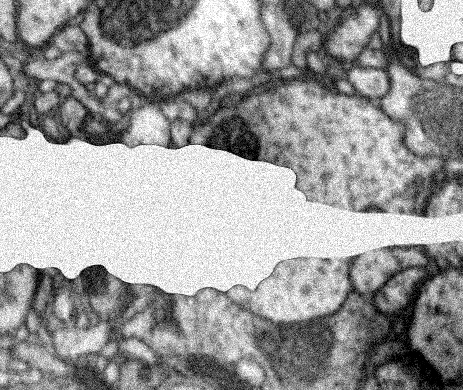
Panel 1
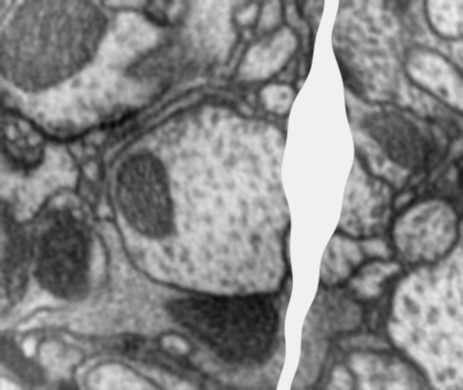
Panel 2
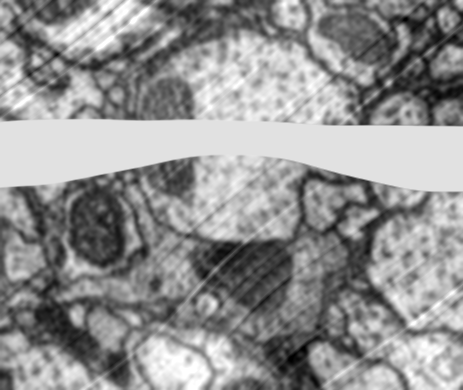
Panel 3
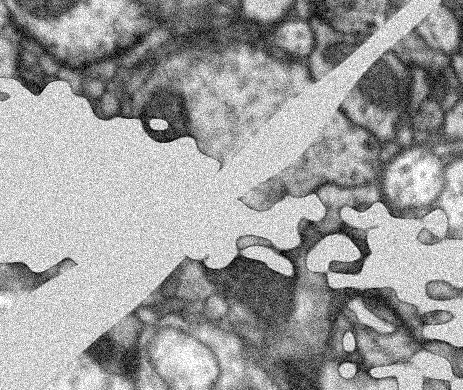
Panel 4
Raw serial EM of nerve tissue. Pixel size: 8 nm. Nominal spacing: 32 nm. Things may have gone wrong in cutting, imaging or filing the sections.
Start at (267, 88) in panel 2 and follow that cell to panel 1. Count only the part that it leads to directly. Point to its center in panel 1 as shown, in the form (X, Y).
(372, 83)

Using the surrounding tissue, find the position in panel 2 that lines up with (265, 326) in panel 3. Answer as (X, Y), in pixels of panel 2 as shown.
(245, 380)

